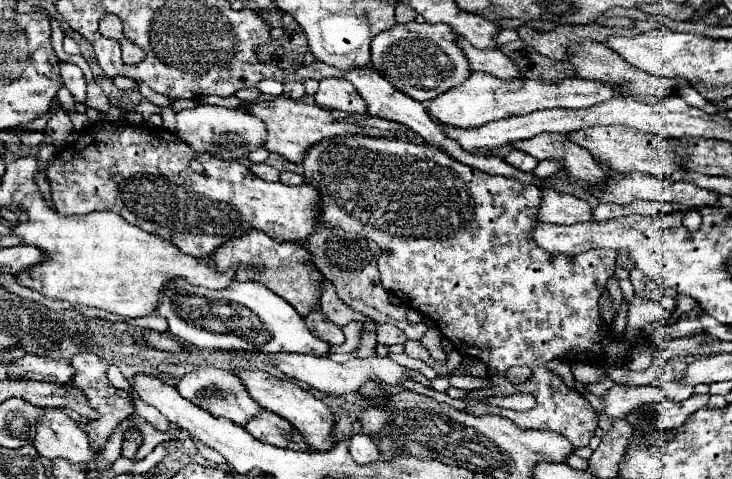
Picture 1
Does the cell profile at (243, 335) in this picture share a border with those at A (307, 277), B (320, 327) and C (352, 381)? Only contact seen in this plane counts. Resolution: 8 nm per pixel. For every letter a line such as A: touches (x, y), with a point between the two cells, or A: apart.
A: touches (275, 293)
B: touches (315, 334)
C: touches (298, 352)

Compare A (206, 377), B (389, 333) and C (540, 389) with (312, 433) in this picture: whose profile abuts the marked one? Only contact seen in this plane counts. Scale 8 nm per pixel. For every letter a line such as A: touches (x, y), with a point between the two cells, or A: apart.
A: touches (248, 391)
B: apart
C: apart

